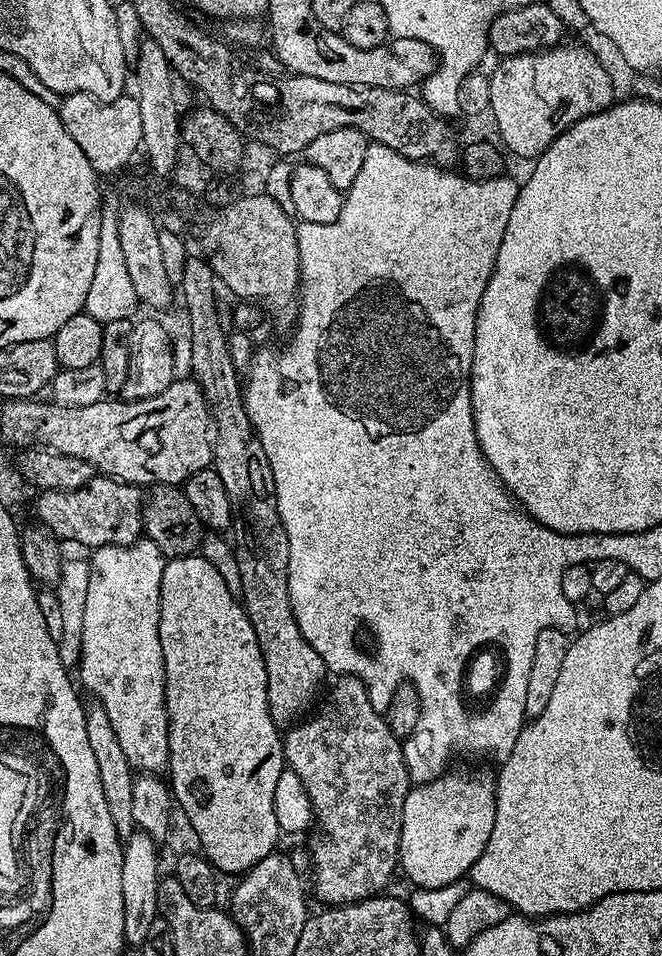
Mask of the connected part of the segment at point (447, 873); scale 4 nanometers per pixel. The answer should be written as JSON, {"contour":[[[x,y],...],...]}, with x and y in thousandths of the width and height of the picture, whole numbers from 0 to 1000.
{"contour":[[[725,803],[715,808],[675,808],[618,823],[607,842],[601,912],[606,917],[616,916],[619,926],[628,929],[668,928],[705,917],[728,889],[734,889],[734,881],[740,881],[740,868],[746,868],[745,809]]]}

